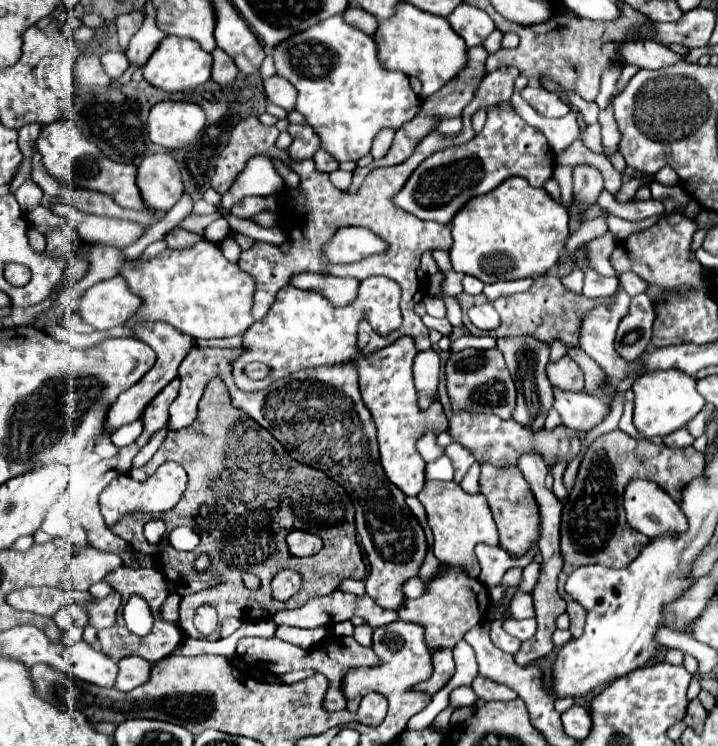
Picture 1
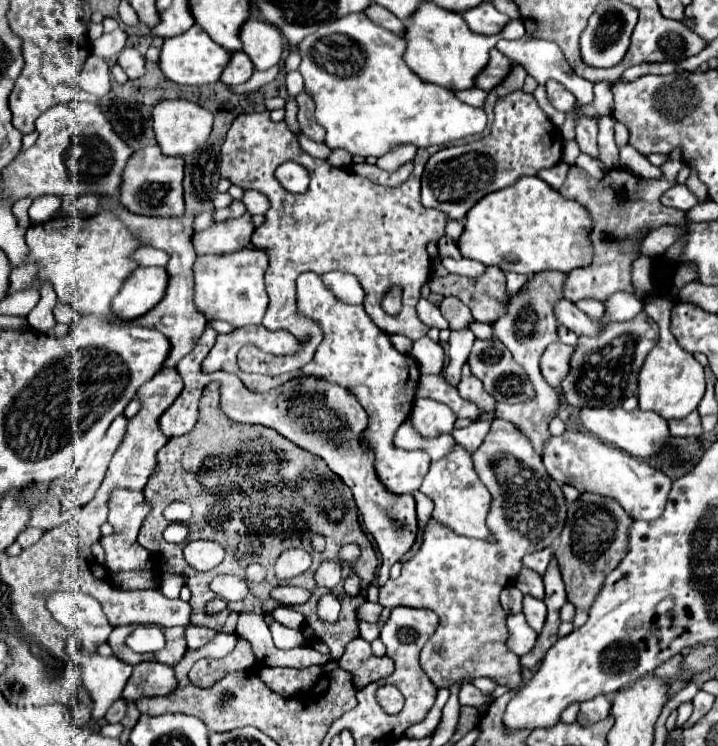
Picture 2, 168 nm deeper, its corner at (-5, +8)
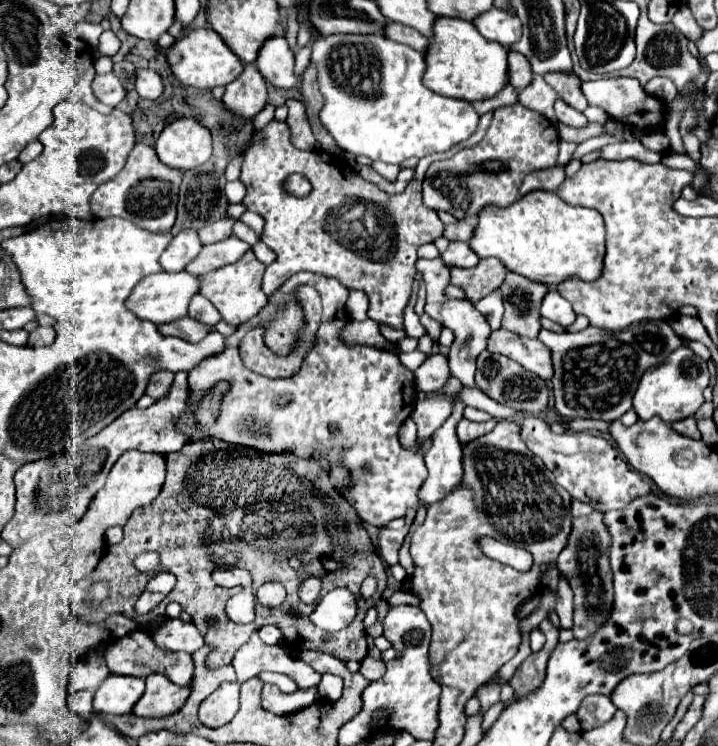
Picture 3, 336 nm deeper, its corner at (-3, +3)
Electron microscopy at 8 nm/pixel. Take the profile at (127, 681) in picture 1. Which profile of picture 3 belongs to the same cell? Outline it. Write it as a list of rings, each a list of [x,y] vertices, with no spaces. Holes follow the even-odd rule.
[[[150,675],[146,679],[146,691],[140,703],[136,703],[134,715],[144,717],[144,719],[146,717],[152,717],[152,719],[170,717],[184,707],[188,695],[190,695],[188,687],[174,685],[164,675]]]

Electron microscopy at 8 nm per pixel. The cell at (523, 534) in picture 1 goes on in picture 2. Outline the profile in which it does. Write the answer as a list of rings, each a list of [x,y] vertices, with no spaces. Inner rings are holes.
[[[494,420],[490,426],[490,432],[486,434],[482,446],[472,454],[476,474],[486,484],[486,488],[492,488],[492,510],[488,514],[488,528],[494,532],[494,542],[484,542],[476,538],[464,538],[454,534],[452,530],[446,530],[438,526],[438,522],[430,520],[424,532],[424,542],[420,552],[408,560],[402,566],[402,574],[398,580],[388,580],[378,594],[380,606],[406,606],[406,608],[426,608],[438,614],[440,624],[432,638],[426,642],[424,650],[420,652],[420,664],[426,672],[426,676],[438,686],[452,686],[458,682],[470,682],[478,676],[486,676],[494,680],[498,686],[506,686],[508,690],[520,690],[524,684],[522,666],[518,662],[518,656],[508,650],[506,638],[508,630],[504,624],[504,610],[500,606],[500,592],[502,588],[516,580],[522,558],[526,554],[538,552],[546,546],[550,546],[558,534],[562,532],[564,520],[566,520],[566,506],[564,506],[564,494],[560,490],[560,484],[554,482],[538,458],[534,454],[534,448],[510,422]]]

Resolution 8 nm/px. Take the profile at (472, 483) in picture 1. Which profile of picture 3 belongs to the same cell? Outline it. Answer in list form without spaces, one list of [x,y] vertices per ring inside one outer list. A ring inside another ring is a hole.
[[[408,419],[408,421],[400,427],[400,443],[402,443],[402,447],[410,449],[410,447],[414,445],[414,441],[416,441],[416,425],[412,425],[410,419]]]

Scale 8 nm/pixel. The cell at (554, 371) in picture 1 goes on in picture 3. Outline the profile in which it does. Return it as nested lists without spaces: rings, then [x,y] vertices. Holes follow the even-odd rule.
[[[500,329],[490,335],[486,349],[490,353],[498,353],[514,359],[524,369],[540,375],[542,379],[552,379],[552,359],[544,343],[540,343],[538,339],[528,339],[512,331]]]

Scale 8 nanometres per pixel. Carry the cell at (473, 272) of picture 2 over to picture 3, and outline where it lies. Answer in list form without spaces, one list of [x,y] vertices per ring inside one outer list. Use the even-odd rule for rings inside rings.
[[[452,241],[448,245],[448,249],[442,253],[442,261],[448,265],[456,265],[456,267],[472,267],[476,265],[480,259],[478,255],[470,249],[468,243],[462,243],[462,241]]]

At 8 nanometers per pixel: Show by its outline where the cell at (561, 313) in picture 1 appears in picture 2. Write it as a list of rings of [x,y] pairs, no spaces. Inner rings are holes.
[[[486,268],[482,278],[458,278],[448,274],[444,278],[432,278],[430,290],[442,296],[456,296],[462,300],[478,322],[494,324],[504,312],[510,296],[506,292],[504,272],[498,268]]]

